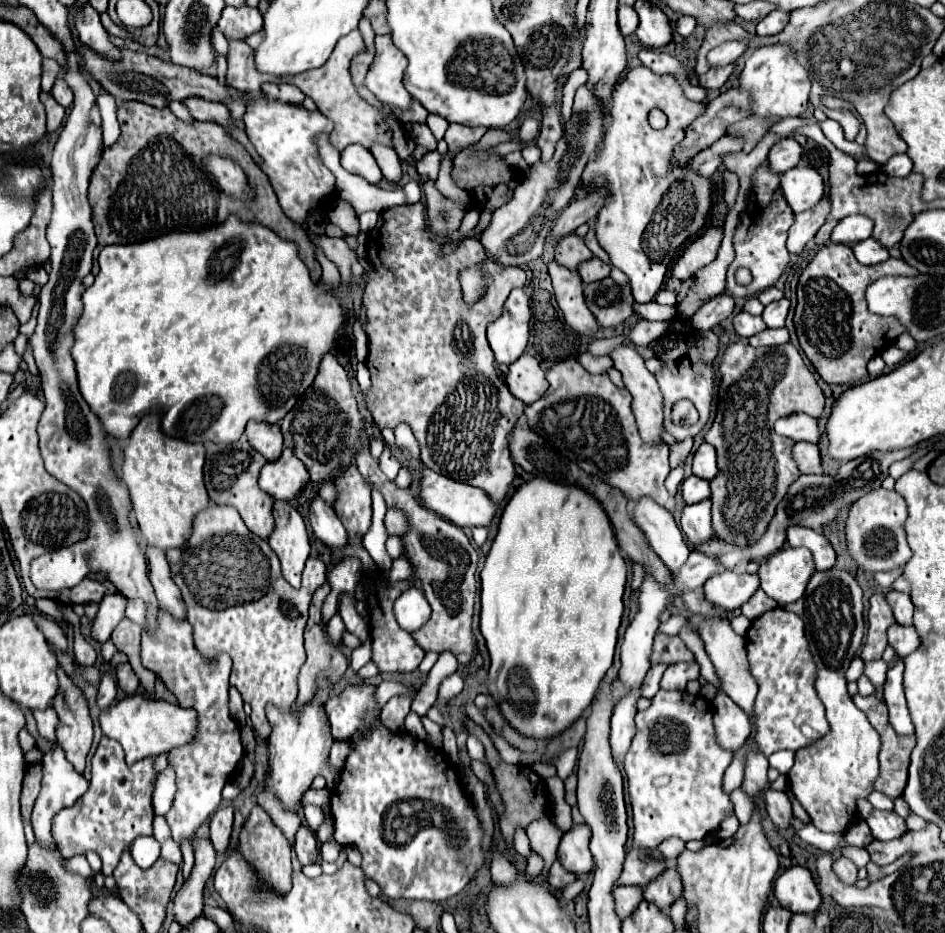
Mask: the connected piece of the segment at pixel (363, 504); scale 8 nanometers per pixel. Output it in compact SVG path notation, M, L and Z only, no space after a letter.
M352 464L348 466L338 478L336 478L336 500L334 500L334 510L340 518L340 522L344 524L348 538L364 538L364 534L368 532L370 524L372 524L372 498L370 498L370 486L364 482L362 474L358 472L358 468Z

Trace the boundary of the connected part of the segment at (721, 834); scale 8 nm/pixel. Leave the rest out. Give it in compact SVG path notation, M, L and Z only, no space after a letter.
M730 814L730 816L726 816L726 818L722 820L716 836L718 836L718 838L728 838L728 836L732 836L732 834L738 830L738 826L740 826L738 818L736 818L734 814Z

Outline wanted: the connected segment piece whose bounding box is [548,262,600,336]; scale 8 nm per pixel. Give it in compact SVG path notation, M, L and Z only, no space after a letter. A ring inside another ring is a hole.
M550 262L548 272L552 276L554 294L560 310L564 312L566 324L578 332L580 336L594 336L598 332L598 322L594 322L594 316L590 314L584 296L582 296L582 280L578 272L566 270L564 266Z

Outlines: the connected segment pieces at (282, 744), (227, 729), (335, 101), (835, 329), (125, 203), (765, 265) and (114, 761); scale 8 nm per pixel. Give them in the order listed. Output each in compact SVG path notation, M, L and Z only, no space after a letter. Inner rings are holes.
M320 678L318 692L316 692L314 700L304 706L302 714L296 716L294 708L290 708L288 712L274 710L274 706L266 708L274 730L268 738L270 760L268 760L268 770L266 770L266 780L264 780L262 790L274 794L280 800L280 804L284 806L284 810L292 812L292 814L300 812L300 800L302 800L304 792L310 788L314 776L322 774L328 782L328 788L332 788L332 790L336 788L338 778L340 778L340 770L336 770L328 764L328 752L330 752L334 738L330 734L328 718L324 712L326 694L330 694L330 688L326 686L326 678Z
M160 610L156 634L142 634L142 664L148 670L154 670L164 682L166 688L178 698L178 704L184 708L194 708L200 716L198 742L182 746L168 754L168 764L176 774L176 796L172 808L164 816L172 828L172 838L176 844L190 840L196 830L210 818L222 802L222 788L236 772L240 760L244 758L244 748L240 742L240 726L232 720L228 710L228 676L232 670L230 656L220 654L216 664L202 658L194 648L192 626L184 620L178 622Z
M352 30L344 38L344 46L336 46L334 54L328 58L328 62L324 66L314 68L312 72L306 72L306 74L280 78L282 82L290 82L290 84L298 86L308 98L314 100L318 110L334 122L334 130L330 134L330 140L338 150L344 150L346 146L356 144L356 142L366 148L370 148L372 144L382 144L382 146L392 148L392 130L390 130L390 124L386 122L384 112L380 108L370 106L364 98L360 98L358 90L354 88L352 78L350 78L350 70L348 70L350 62L362 50L366 50L362 34L360 34L360 30Z
M826 244L814 260L804 268L798 280L798 306L794 314L796 334L802 350L812 362L814 370L828 384L858 384L868 372L868 360L896 342L906 330L892 316L878 316L868 310L864 292L868 284L882 276L916 276L918 270L904 260L888 258L882 264L864 266L856 260L846 244Z
M136 100L122 102L118 106L118 122L122 126L122 134L116 144L104 150L88 186L88 200L94 208L98 248L108 244L146 242L172 232L216 228L226 222L228 214L234 214L244 222L258 222L274 230L282 240L294 242L302 262L310 270L312 280L316 284L320 282L322 268L314 254L316 246L310 242L306 230L282 214L268 178L254 164L246 148L230 138L220 124L198 120L184 122L166 106L154 108ZM208 154L234 158L246 170L250 184L256 190L256 202L246 204L226 198L226 194L222 194L222 190L214 186L214 180L202 170L202 158Z
M760 164L752 176L752 188L746 200L746 210L740 216L740 224L734 230L732 236L732 246L736 252L734 262L728 266L728 274L726 274L726 292L730 296L740 296L740 298L750 298L770 286L776 284L776 280L782 276L790 256L786 250L786 238L788 238L788 230L794 224L794 212L788 206L782 188L780 188L780 178L776 174L772 174L766 164ZM746 266L754 280L748 286L740 286L734 280L734 272L736 268Z
M102 738L96 754L92 756L92 780L88 792L78 798L74 806L62 808L52 822L52 834L58 844L58 852L64 858L92 850L102 858L102 870L114 870L122 852L138 838L152 836L152 782L156 772L152 768L154 758L144 758L134 766L124 762L124 750L116 740Z

